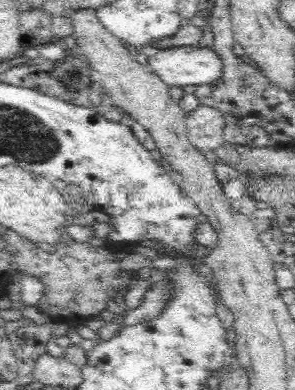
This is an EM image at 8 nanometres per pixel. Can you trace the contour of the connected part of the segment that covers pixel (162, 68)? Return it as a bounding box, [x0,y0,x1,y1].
[146,45,222,87]

